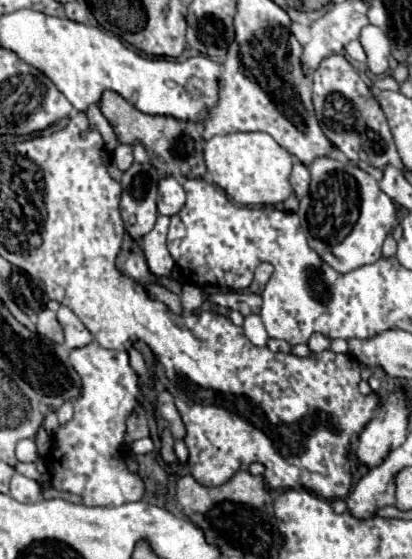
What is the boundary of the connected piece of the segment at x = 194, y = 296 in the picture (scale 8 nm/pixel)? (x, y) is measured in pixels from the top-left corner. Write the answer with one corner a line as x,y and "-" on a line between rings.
185,284
181,292
181,304
185,312
195,312
203,304
203,294
201,288
195,284

